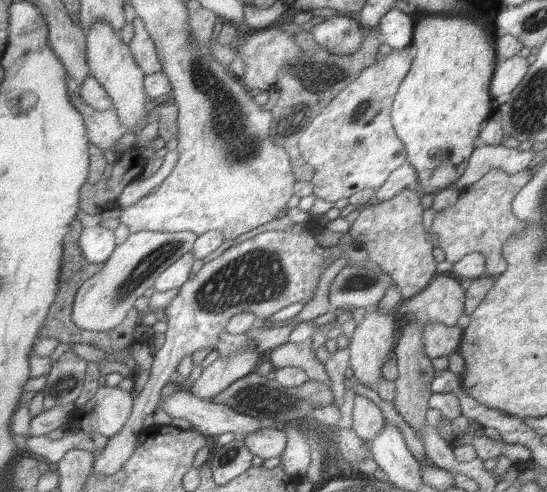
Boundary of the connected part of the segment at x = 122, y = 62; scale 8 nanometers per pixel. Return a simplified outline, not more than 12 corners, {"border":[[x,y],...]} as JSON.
{"border":[[105,20],[85,30],[89,76],[121,124],[143,122],[145,72]]}

